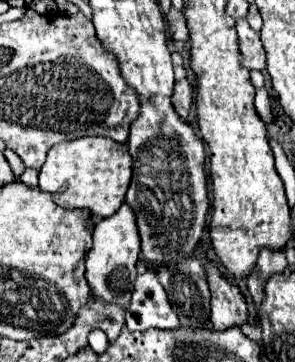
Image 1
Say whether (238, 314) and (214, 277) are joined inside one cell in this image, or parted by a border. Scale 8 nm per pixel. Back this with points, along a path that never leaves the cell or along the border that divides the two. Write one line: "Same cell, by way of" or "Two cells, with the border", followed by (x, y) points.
Same cell, by way of (230, 316)

